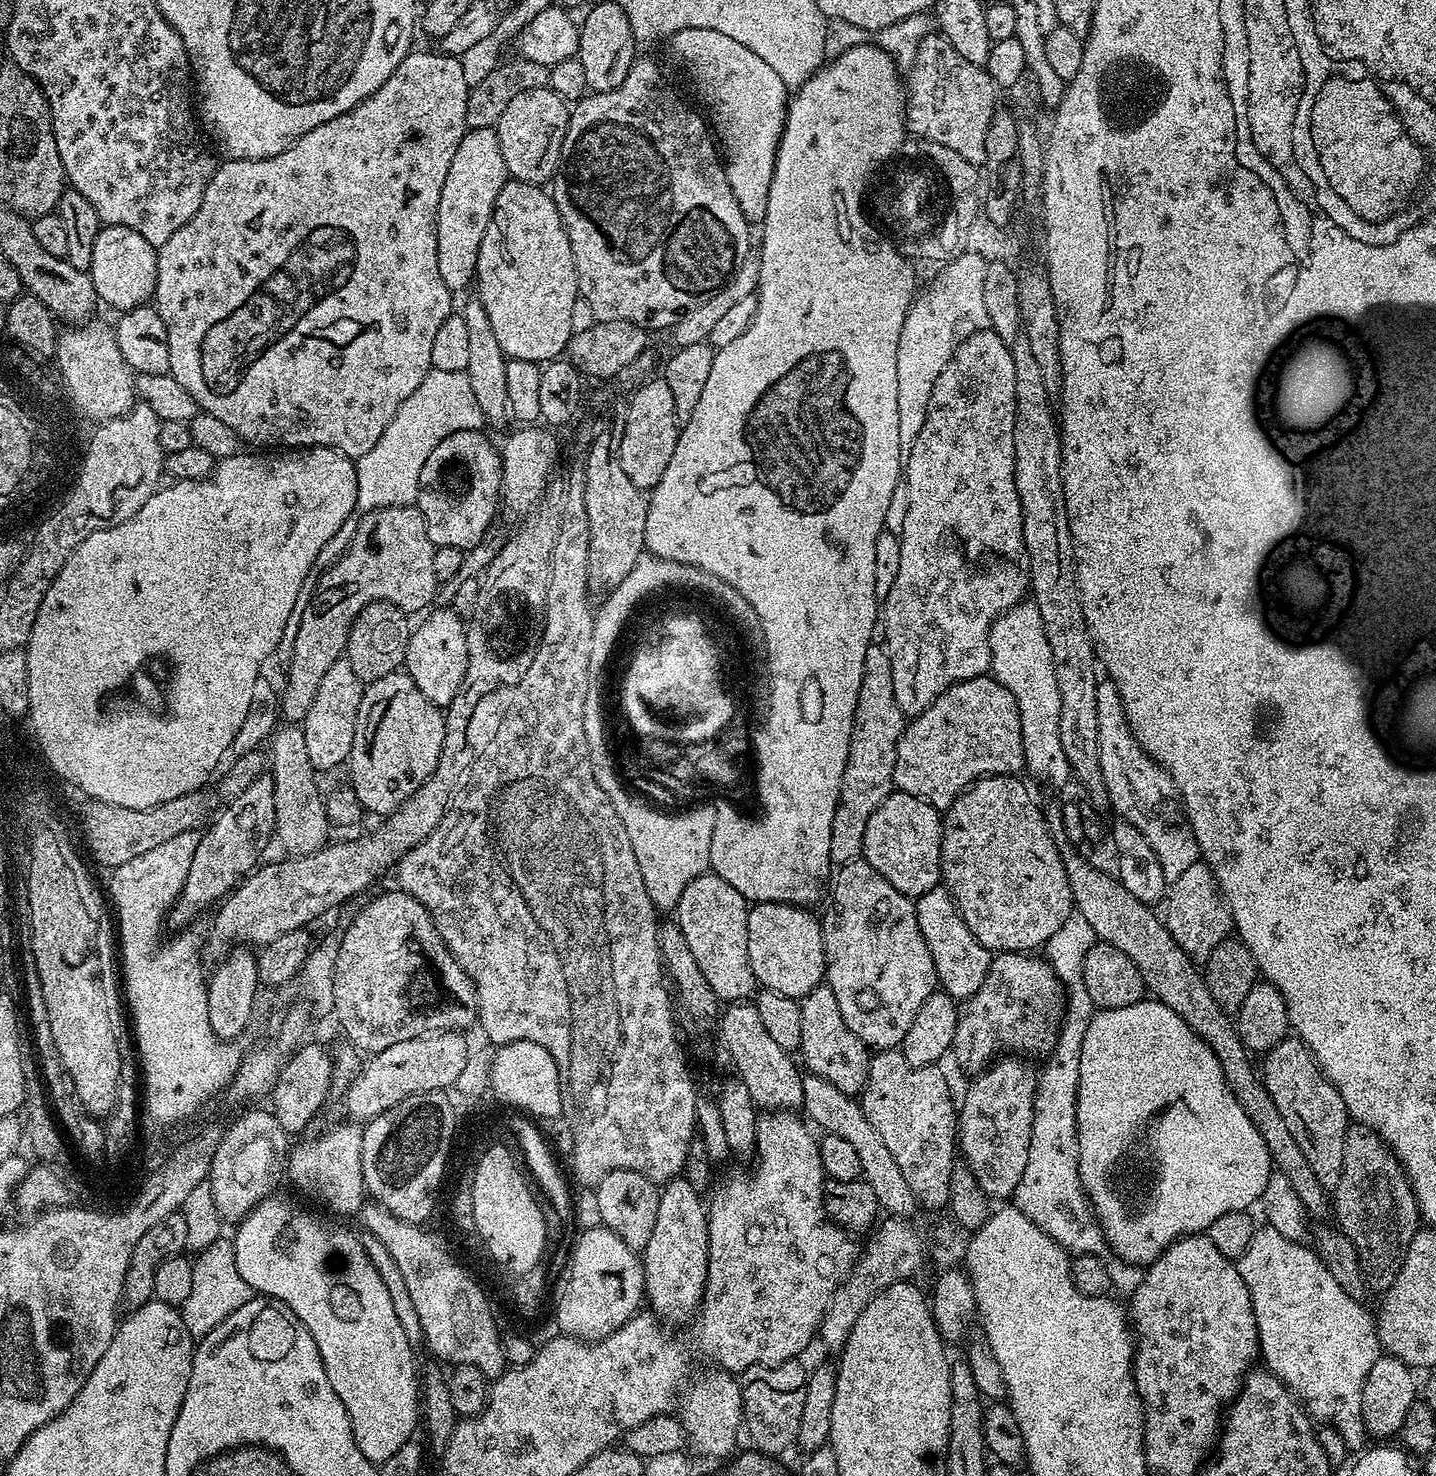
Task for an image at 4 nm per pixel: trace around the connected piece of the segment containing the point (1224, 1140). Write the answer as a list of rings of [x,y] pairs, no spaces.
[[[1155,998],[1139,1000],[1138,1002],[1134,1002],[1134,1006],[1099,1009],[1095,1018],[1090,1022],[1090,1027],[1086,1030],[1086,1038],[1082,1041],[1082,1062],[1078,1062],[1076,1133],[1078,1134],[1078,1146],[1080,1147],[1080,1161],[1078,1162],[1080,1185],[1084,1188],[1084,1195],[1088,1197],[1096,1213],[1097,1220],[1100,1221],[1100,1228],[1104,1231],[1104,1237],[1108,1239],[1108,1247],[1115,1255],[1120,1256],[1126,1262],[1141,1266],[1147,1266],[1154,1263],[1154,1261],[1157,1260],[1175,1240],[1180,1240],[1184,1236],[1195,1236],[1203,1233],[1216,1219],[1221,1218],[1224,1214],[1229,1214],[1230,1211],[1251,1209],[1251,1204],[1254,1203],[1255,1200],[1257,1203],[1257,1201],[1263,1197],[1264,1191],[1266,1190],[1266,1182],[1270,1178],[1270,1174],[1274,1171],[1272,1156],[1268,1153],[1266,1142],[1262,1142],[1262,1134],[1258,1134],[1254,1122],[1250,1122],[1250,1118],[1246,1118],[1246,1110],[1242,1110],[1238,1098],[1234,1098],[1234,1094],[1230,1090],[1230,1086],[1222,1074],[1222,1066],[1218,1062],[1218,1058],[1214,1058],[1214,1050],[1210,1050],[1210,1046],[1206,1046],[1206,1042],[1202,1042],[1202,1038],[1198,1038],[1198,1034],[1194,1034],[1194,1030],[1190,1030],[1190,1026],[1186,1026],[1186,1022],[1182,1022],[1182,1018],[1178,1018],[1178,1014],[1174,1014],[1174,1010],[1170,1010],[1170,1006],[1166,1006],[1161,1000]]]

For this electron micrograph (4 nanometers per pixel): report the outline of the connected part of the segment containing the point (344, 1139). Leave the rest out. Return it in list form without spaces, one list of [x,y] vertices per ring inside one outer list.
[[[343,1122],[337,1128],[328,1128],[317,1140],[308,1140],[291,1149],[287,1179],[293,1180],[308,1196],[329,1208],[329,1213],[355,1217],[366,1203],[366,1189],[362,1174],[362,1138],[364,1129],[356,1122]]]

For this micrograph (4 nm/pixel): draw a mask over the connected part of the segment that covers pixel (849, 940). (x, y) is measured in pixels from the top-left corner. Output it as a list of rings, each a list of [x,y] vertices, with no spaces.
[[[863,858],[852,860],[849,864],[839,865],[835,869],[834,875],[830,880],[830,891],[827,893],[827,896],[828,909],[825,910],[824,916],[822,915],[820,926],[824,935],[826,986],[830,990],[834,990],[834,998],[838,998],[838,1010],[842,1010],[842,1018],[846,1018],[846,1026],[850,1026],[852,1033],[864,1044],[867,1044],[869,1049],[899,1049],[906,1038],[906,1030],[910,1030],[910,1026],[913,1024],[914,1017],[917,1016],[922,1002],[926,1002],[926,998],[930,998],[930,994],[937,991],[938,988],[936,971],[934,970],[934,958],[930,958],[930,950],[926,946],[926,938],[922,938],[922,930],[918,930],[918,914],[916,913],[913,897],[894,890],[894,886],[890,886],[890,882],[886,882],[886,878],[882,878],[882,874],[878,874],[878,870],[874,870],[874,866],[867,864]]]

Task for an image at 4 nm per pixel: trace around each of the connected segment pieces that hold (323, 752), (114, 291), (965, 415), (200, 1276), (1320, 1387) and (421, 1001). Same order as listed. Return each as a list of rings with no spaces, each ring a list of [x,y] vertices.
[[[338,659],[319,683],[318,694],[306,714],[302,727],[306,738],[306,751],[317,773],[324,774],[347,761],[354,746],[354,726],[358,726],[358,706],[362,702],[365,685],[361,684],[358,674],[350,670],[347,659]]]
[[[113,224],[101,227],[98,238],[94,240],[94,258],[90,262],[87,273],[94,282],[99,303],[101,305],[109,304],[116,308],[117,313],[128,312],[132,308],[145,307],[155,297],[156,283],[158,282],[158,258],[156,257],[158,249],[150,246],[138,230],[130,230],[130,226],[114,226]]]
[[[988,326],[968,333],[957,344],[952,360],[946,362],[946,370],[938,374],[938,382],[934,382],[934,390],[930,394],[930,406],[926,410],[926,422],[918,438],[914,438],[914,446],[906,453],[906,463],[902,468],[902,479],[906,482],[906,522],[902,522],[902,530],[898,534],[902,559],[898,565],[898,578],[894,578],[890,594],[886,594],[886,598],[882,601],[882,636],[884,632],[882,644],[888,650],[890,670],[894,674],[894,698],[898,698],[898,706],[905,717],[911,718],[922,714],[922,710],[929,708],[943,692],[947,692],[955,684],[985,675],[992,666],[992,651],[988,641],[992,622],[1029,595],[1028,552],[1024,549],[1024,515],[1014,482],[1015,417],[1014,358],[1009,343]]]
[[[221,1238],[212,1243],[209,1248],[203,1248],[192,1260],[192,1269],[194,1282],[190,1295],[184,1304],[179,1305],[179,1310],[182,1322],[186,1322],[188,1333],[193,1338],[199,1338],[210,1334],[210,1330],[214,1330],[214,1326],[218,1326],[226,1317],[234,1314],[238,1306],[253,1299],[254,1293],[246,1278],[239,1273],[236,1245],[231,1239]]]
[[[1260,1226],[1255,1229],[1253,1241],[1238,1259],[1242,1282],[1250,1290],[1250,1302],[1260,1334],[1263,1355],[1268,1355],[1267,1371],[1272,1372],[1302,1401],[1304,1411],[1313,1421],[1333,1428],[1342,1438],[1349,1453],[1363,1452],[1370,1437],[1364,1430],[1362,1418],[1362,1386],[1370,1366],[1382,1354],[1380,1339],[1376,1333],[1373,1313],[1368,1313],[1363,1303],[1350,1298],[1334,1280],[1311,1247],[1286,1238],[1273,1228]]]
[[[399,890],[393,892],[384,892],[381,896],[376,896],[356,917],[352,920],[352,925],[345,930],[344,936],[339,937],[340,945],[338,946],[338,958],[334,962],[334,1006],[332,1012],[336,1020],[340,1023],[340,1028],[344,1031],[344,1036],[353,1044],[351,1047],[357,1053],[368,1052],[375,1054],[386,1050],[386,1046],[394,1046],[398,1042],[410,1042],[410,1038],[425,1036],[427,1032],[460,1032],[477,1023],[478,1009],[476,1007],[476,983],[458,966],[456,959],[450,954],[450,950],[442,942],[426,906],[422,902],[415,900],[410,894]]]

